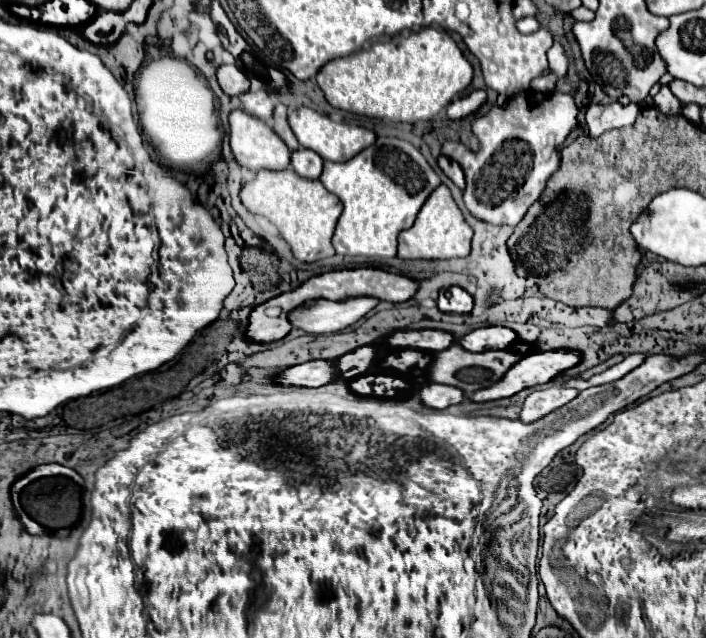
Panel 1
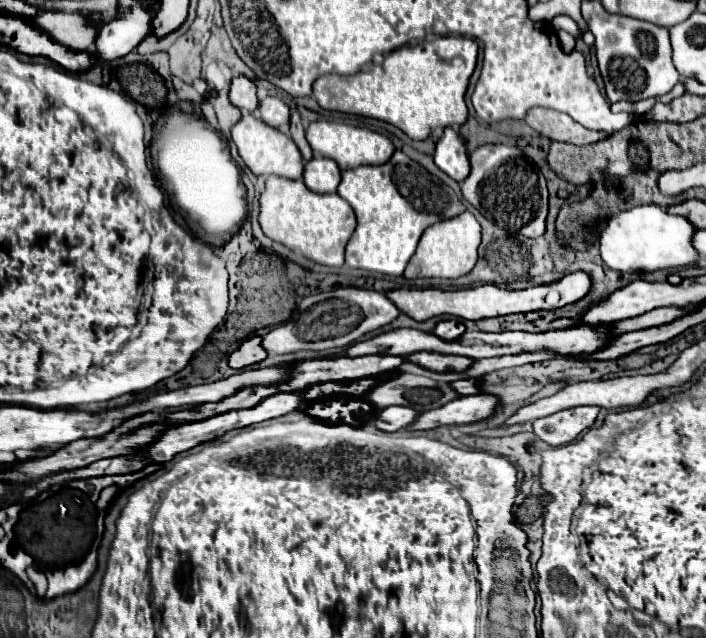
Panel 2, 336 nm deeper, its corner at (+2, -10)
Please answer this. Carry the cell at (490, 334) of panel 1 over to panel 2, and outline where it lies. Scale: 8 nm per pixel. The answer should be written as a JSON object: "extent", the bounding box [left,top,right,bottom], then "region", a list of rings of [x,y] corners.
{"extent":[406,351,472,371],"region":[[[418,351],[406,357],[406,361],[412,361],[424,369],[430,371],[464,371],[472,365],[472,359],[460,357],[460,355],[442,355],[442,353],[432,353],[432,351]]]}

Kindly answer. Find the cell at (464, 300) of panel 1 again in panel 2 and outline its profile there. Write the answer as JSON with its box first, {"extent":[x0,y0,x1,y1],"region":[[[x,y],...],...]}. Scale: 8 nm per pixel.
{"extent":[434,319,466,341],"region":[[[448,319],[448,321],[440,321],[434,329],[434,335],[444,339],[444,341],[454,341],[458,339],[462,333],[466,331],[466,327],[458,321],[458,319]]]}

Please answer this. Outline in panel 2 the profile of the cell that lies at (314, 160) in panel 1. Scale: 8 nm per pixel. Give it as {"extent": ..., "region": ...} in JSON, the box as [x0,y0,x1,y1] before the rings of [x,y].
{"extent":[304,157,340,193],"region":[[[314,157],[306,163],[304,183],[314,193],[334,193],[340,185],[340,167],[326,157]]]}

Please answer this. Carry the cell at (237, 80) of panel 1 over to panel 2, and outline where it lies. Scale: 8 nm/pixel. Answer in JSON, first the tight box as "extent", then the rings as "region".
{"extent":[230,77,258,111],"region":[[[236,77],[236,79],[232,79],[230,101],[232,101],[232,105],[236,105],[238,109],[254,111],[254,109],[258,107],[256,85],[254,85],[248,77]]]}

